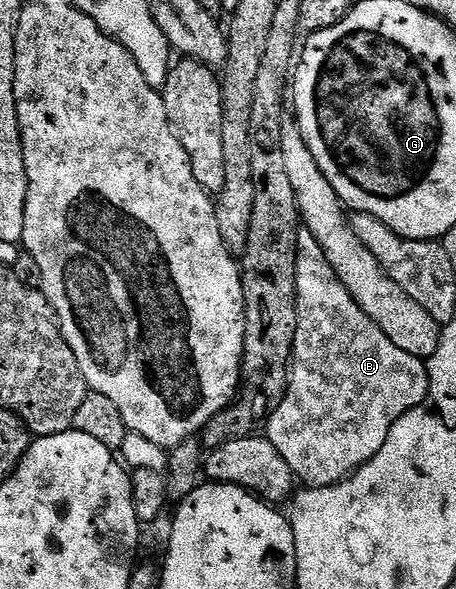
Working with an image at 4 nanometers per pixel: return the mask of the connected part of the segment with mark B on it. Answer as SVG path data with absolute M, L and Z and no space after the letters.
M306 228L300 229L297 240L295 278L297 332L291 374L285 396L270 411L265 436L304 487L332 486L381 452L393 424L427 399L431 378L424 359L397 348L361 312Z

